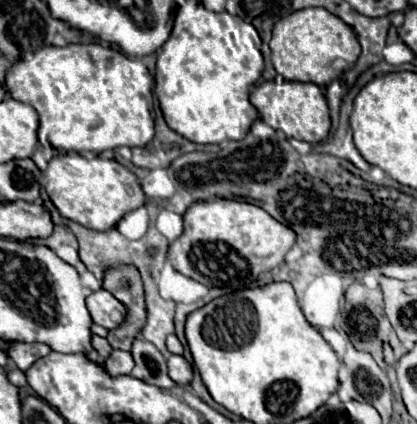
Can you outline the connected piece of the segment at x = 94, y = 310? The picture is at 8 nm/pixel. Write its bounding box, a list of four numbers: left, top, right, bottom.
[86,290,126,330]

